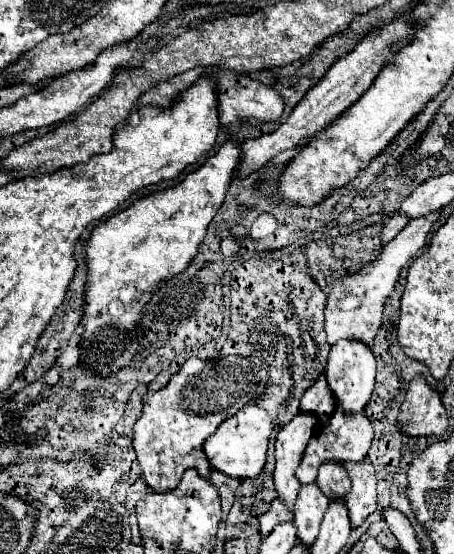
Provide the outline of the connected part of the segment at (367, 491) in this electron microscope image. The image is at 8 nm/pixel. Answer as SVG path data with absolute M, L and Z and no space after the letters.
M366 459L360 463L346 463L352 491L346 495L346 507L350 511L352 527L360 527L368 515L376 511L376 475L374 465Z

